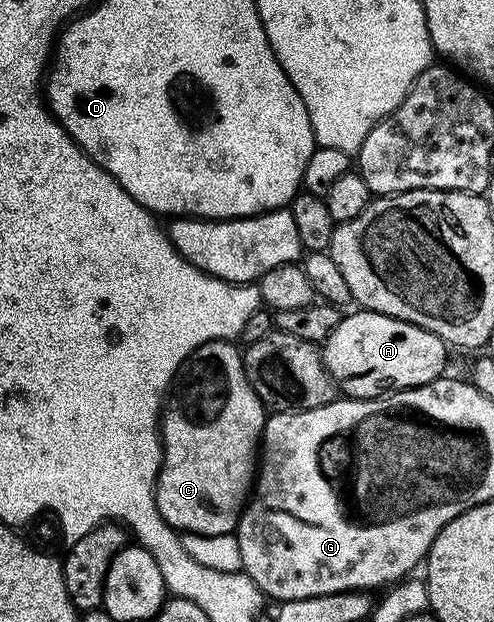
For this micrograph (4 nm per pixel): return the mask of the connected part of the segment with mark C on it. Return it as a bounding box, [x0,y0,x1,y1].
[156,341,266,535]

